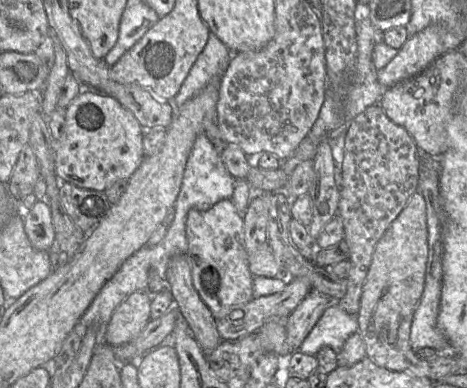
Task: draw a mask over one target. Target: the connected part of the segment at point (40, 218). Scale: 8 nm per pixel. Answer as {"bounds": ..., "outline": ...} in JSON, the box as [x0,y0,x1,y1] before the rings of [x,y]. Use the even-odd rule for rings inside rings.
{"bounds":[21,200,56,251],"outline":[[[38,200],[28,213],[21,211],[21,215],[24,230],[32,246],[40,251],[48,251],[56,237],[50,206]]]}

